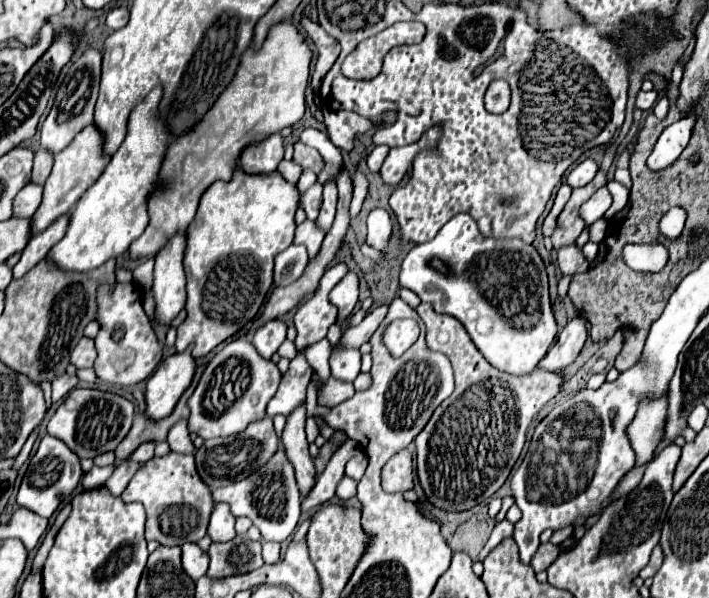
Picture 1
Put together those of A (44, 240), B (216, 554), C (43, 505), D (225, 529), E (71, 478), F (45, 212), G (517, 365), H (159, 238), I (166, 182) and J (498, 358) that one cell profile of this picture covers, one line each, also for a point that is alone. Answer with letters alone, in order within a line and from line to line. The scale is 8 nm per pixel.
A
B
C E
D
F
G J
H I

